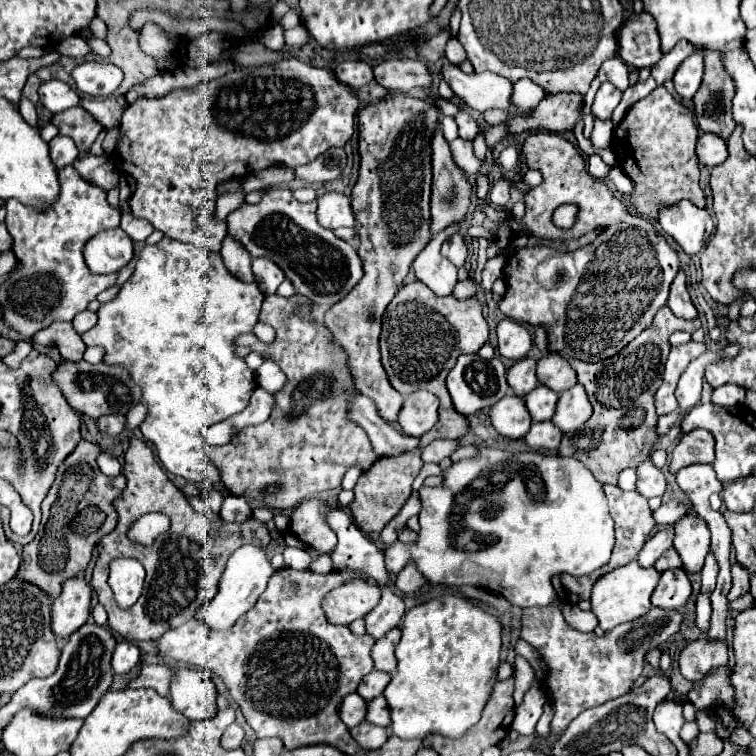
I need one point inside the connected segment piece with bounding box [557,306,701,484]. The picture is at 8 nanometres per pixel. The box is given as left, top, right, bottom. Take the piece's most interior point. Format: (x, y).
(623, 429)

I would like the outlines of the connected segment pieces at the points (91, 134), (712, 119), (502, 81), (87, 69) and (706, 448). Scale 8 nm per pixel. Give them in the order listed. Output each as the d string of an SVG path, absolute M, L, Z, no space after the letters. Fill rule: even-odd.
M80 106L69 108L67 112L53 114L51 124L59 128L61 136L73 138L79 152L87 152L102 131L100 124Z
M705 50L703 54L705 54L705 76L701 88L693 98L695 118L703 132L711 132L727 140L735 128L731 116L731 98L735 94L733 78L727 76L719 52Z
M445 62L441 66L441 76L449 88L471 108L485 112L489 108L511 108L511 82L493 72L466 74L455 64Z
M83 62L73 70L73 78L81 92L105 98L121 84L123 72L109 62Z
M697 428L687 432L671 454L671 474L677 474L681 468L691 464L713 464L715 460L715 440L709 430Z

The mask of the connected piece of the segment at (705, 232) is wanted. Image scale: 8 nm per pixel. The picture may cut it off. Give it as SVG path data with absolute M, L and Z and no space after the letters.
M681 200L659 212L661 228L683 248L687 256L695 256L707 244L713 232L713 220L705 208L697 208L689 200Z

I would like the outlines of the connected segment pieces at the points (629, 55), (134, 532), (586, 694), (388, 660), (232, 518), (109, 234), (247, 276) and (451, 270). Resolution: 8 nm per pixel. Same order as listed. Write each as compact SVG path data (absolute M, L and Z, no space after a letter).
M633 14L619 32L619 56L635 68L651 68L661 60L661 40L653 16Z
M145 514L129 528L129 540L135 540L139 546L151 546L159 534L169 530L169 524L165 514Z
M555 600L545 608L525 608L521 628L521 638L525 638L549 664L543 690L551 696L551 702L555 706L555 716L551 722L551 732L555 738L581 712L627 694L633 682L641 676L645 652L659 648L667 638L677 634L681 626L679 612L651 608L639 620L619 624L605 636L595 636L593 632L585 634L571 628L563 618L561 608L561 600Z
M393 628L389 630L381 640L377 640L377 644L373 646L373 660L375 660L375 668L393 674L395 672L395 646L401 640L401 630Z
M227 496L221 508L225 522L245 522L251 518L251 506L243 496Z
M121 228L105 230L85 244L83 258L93 274L115 274L133 258L133 242Z
M229 234L225 236L225 240L221 242L221 256L233 276L241 278L243 282L253 282L251 256L249 256L249 252L245 252L245 248L241 248L241 242L237 238L233 238Z
M449 226L443 232L435 234L427 248L413 262L417 280L431 288L437 296L449 296L453 292L453 286L457 284L457 268L439 254L441 244L457 230L457 226Z

